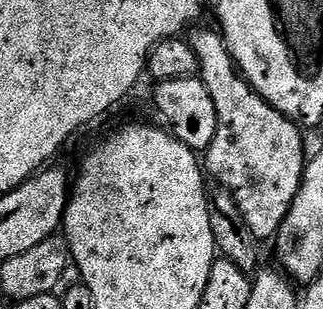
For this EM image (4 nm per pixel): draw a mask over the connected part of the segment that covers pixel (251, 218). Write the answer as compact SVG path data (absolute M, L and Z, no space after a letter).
M199 26L190 28L186 40L193 53L197 53L198 78L202 79L203 84L209 89L209 94L213 96L213 105L217 108L217 137L213 137L213 145L209 145L205 153L206 174L210 178L212 175L224 192L230 192L241 217L245 219L245 225L249 227L249 233L255 240L274 240L302 184L305 166L304 132L290 119L285 118L280 111L273 109L273 105L266 103L251 88L251 84L243 78L239 68L236 67L235 60L227 52L227 42L223 40L222 34L218 30L210 31L207 27Z

